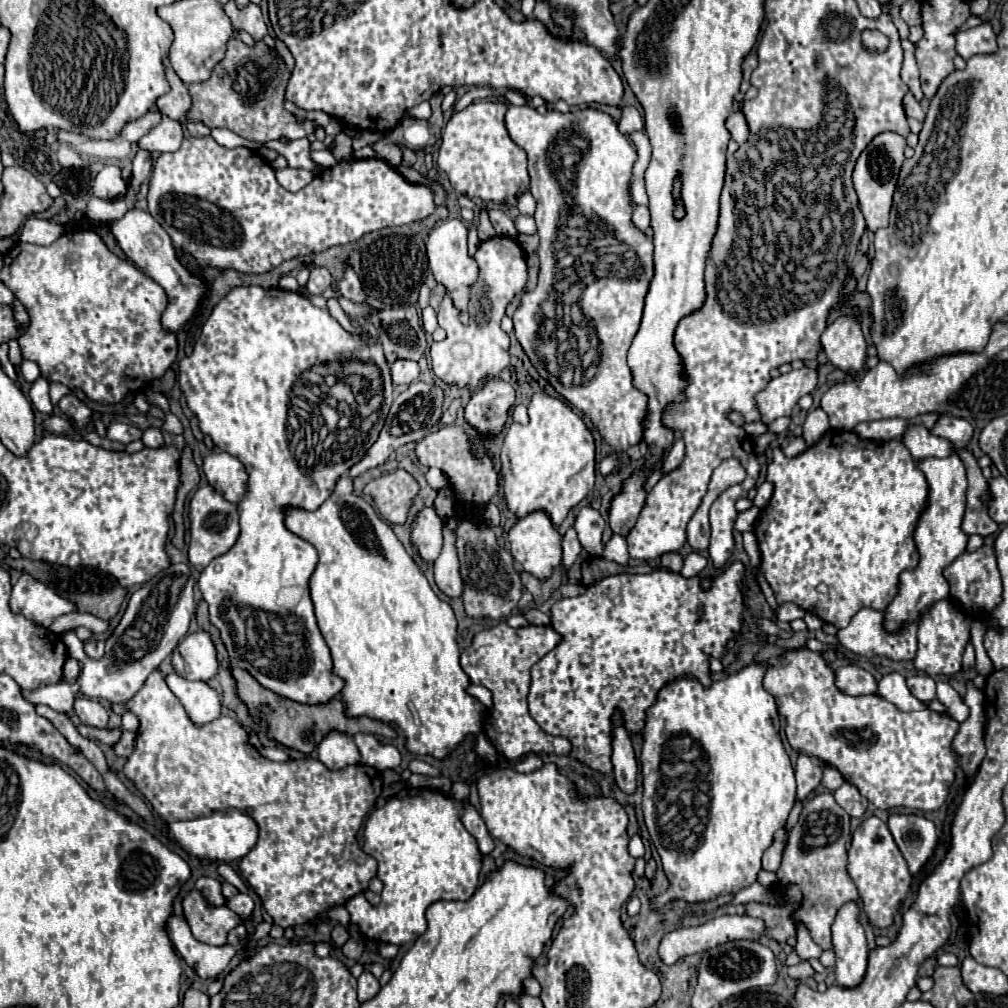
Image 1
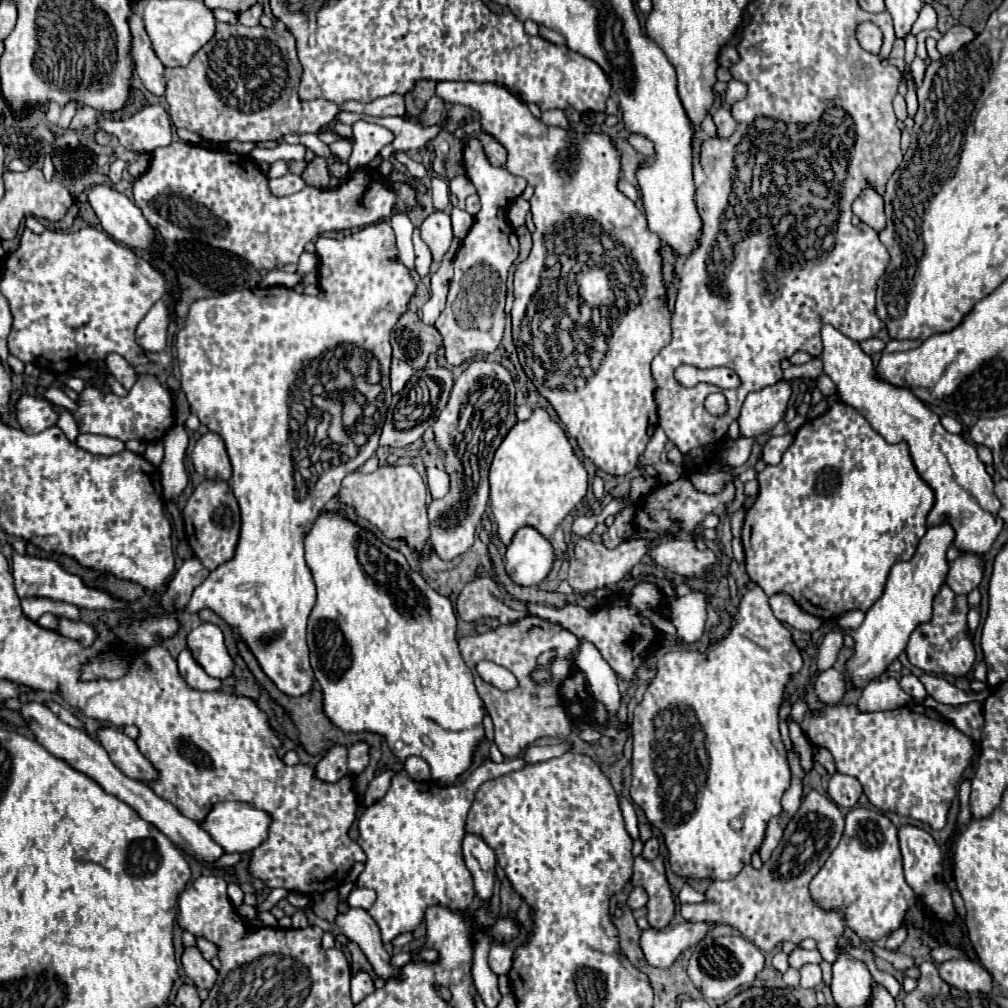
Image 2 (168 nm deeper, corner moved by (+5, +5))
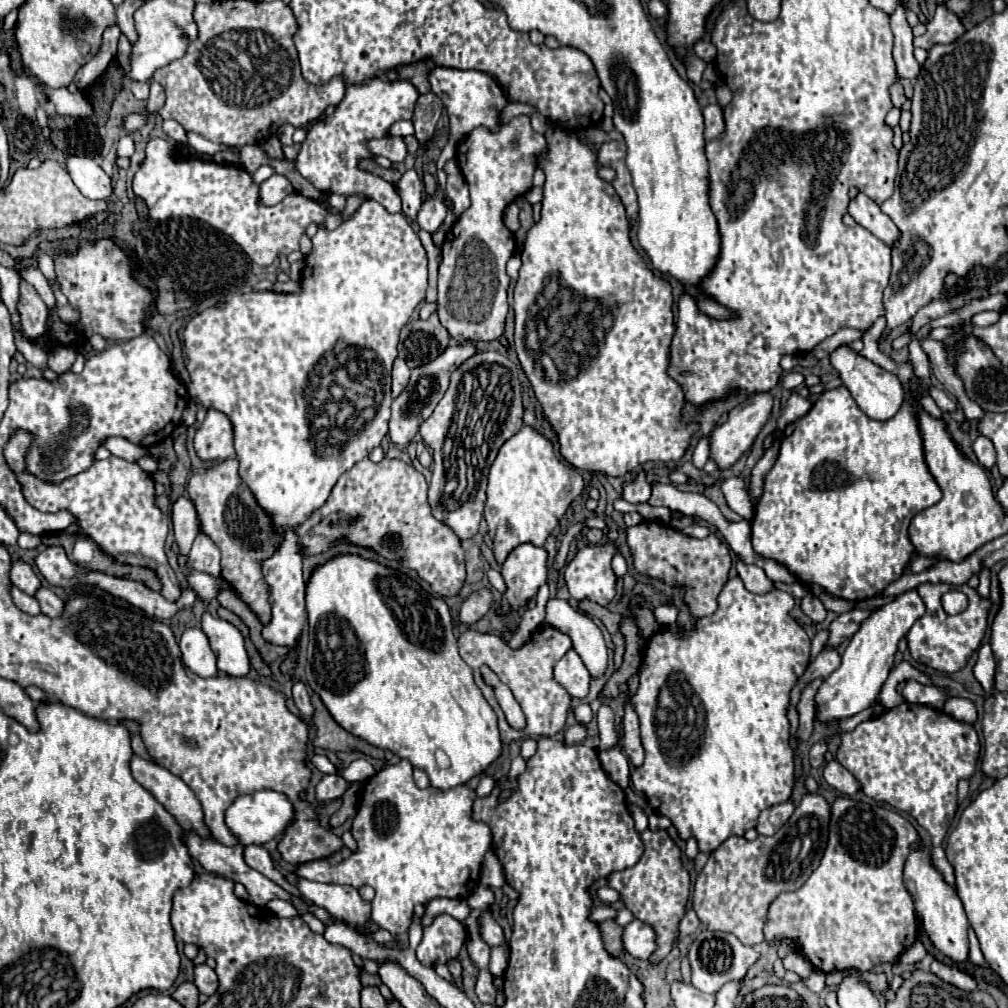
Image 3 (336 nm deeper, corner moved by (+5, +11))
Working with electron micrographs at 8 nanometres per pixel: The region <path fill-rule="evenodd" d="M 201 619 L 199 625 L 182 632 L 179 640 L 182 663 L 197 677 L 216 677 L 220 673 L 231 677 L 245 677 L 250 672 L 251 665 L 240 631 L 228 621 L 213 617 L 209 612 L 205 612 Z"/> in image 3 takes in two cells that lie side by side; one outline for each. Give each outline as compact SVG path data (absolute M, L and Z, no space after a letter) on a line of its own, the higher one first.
M205 612L201 619L200 628L208 638L219 672L231 677L245 677L251 665L240 631L209 612Z
M196 624L182 632L179 648L182 663L197 677L209 678L220 674L214 652L200 625Z

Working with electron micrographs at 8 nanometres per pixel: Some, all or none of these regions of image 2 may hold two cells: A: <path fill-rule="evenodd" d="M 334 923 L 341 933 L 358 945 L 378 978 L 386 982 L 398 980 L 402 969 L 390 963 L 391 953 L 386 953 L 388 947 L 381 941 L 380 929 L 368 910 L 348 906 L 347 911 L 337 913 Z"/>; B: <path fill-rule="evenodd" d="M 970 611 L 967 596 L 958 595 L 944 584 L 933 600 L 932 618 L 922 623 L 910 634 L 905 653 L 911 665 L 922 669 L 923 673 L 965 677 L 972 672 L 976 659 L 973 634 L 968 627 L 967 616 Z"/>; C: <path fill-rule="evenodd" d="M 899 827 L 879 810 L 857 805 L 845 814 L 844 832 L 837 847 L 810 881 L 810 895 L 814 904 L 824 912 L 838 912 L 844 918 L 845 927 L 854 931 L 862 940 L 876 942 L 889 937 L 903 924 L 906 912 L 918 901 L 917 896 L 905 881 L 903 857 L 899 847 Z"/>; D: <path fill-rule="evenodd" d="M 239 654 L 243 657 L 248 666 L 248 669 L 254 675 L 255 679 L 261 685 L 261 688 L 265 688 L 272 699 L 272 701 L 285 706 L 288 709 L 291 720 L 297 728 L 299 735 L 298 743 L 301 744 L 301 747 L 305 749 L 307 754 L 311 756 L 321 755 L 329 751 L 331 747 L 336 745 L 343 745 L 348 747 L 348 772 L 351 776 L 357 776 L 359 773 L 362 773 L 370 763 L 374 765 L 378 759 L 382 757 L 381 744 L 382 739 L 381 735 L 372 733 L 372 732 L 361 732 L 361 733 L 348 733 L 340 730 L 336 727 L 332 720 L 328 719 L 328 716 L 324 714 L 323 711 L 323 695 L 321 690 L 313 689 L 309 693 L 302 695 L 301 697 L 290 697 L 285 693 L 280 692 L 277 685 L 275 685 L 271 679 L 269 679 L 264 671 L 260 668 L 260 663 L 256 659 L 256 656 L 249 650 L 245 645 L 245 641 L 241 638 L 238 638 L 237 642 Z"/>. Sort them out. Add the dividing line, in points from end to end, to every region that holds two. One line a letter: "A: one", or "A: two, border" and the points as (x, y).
A: one
B: one
C: one
D: two, border (348, 747), (358, 741), (364, 742), (368, 746), (369, 758)

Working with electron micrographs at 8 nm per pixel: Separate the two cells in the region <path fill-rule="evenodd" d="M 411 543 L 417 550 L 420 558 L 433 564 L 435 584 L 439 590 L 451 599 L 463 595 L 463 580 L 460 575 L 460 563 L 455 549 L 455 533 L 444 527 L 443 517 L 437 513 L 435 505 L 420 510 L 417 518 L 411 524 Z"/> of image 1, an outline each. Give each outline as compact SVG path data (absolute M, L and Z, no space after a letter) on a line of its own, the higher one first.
M435 505L420 510L411 524L411 543L420 558L425 562L434 563L444 545L443 517L437 513Z
M443 527L444 545L437 560L433 563L435 584L439 590L451 599L463 595L463 580L460 575L460 563L455 549L455 533Z

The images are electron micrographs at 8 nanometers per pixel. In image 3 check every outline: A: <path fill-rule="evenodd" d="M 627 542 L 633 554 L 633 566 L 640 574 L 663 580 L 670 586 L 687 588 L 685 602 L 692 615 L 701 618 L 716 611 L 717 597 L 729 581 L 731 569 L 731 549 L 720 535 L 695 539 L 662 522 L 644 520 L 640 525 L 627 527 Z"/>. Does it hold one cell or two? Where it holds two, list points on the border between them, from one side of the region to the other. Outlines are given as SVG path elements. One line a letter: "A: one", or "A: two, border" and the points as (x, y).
A: one

